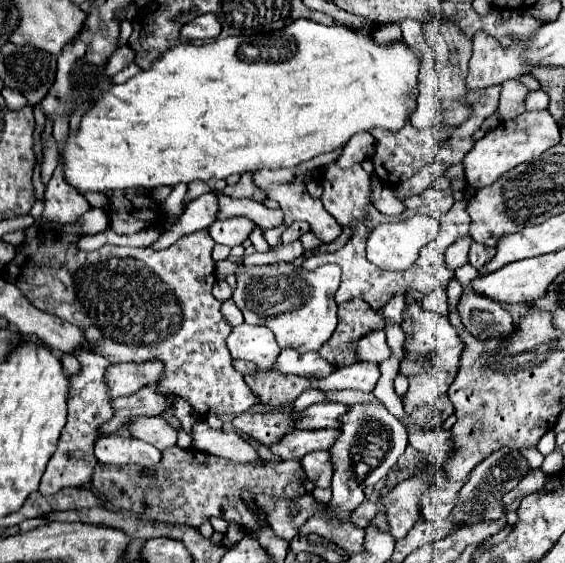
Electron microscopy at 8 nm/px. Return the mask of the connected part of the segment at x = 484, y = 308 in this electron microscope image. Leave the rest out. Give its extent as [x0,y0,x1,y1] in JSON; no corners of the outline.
[455,263,515,339]

